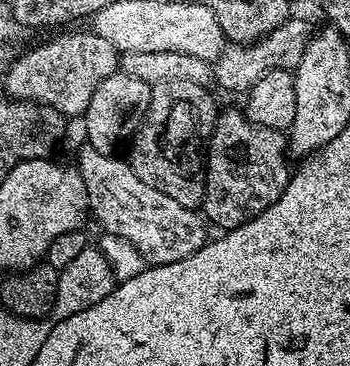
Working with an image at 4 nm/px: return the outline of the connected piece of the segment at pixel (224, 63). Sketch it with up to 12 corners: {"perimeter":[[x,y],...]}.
{"perimeter":[[291,17],[262,39],[230,45],[212,79],[245,93],[269,71],[293,72],[312,27]]}

